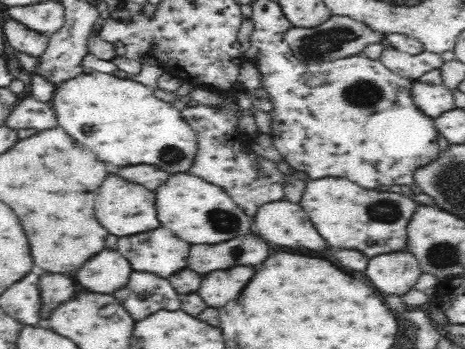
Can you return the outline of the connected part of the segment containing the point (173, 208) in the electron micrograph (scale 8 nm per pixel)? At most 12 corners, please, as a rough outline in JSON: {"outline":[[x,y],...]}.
{"outline":[[174,175],[162,227],[194,245],[252,235],[254,219],[212,183]]}

